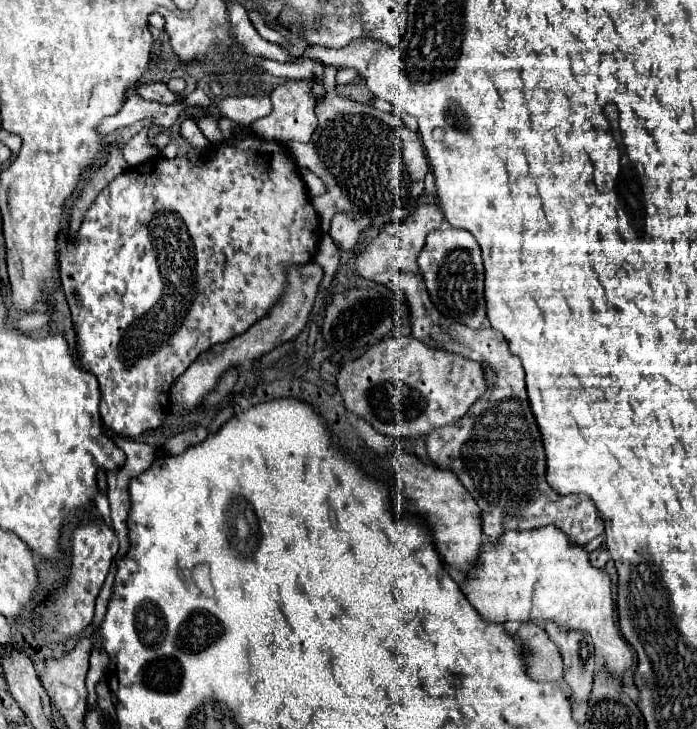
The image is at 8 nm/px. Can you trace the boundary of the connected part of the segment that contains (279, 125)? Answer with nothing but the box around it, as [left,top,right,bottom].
[255,82,317,142]

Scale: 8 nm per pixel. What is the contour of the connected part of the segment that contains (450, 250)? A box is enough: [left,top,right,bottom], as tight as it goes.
[419,228,487,330]

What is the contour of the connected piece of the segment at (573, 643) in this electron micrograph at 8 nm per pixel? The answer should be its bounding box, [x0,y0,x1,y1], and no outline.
[545,622,595,704]

